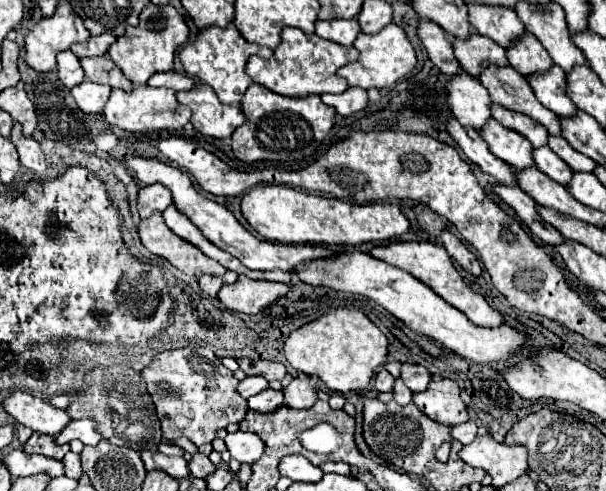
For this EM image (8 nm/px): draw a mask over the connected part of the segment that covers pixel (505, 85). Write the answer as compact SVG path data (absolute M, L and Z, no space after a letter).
M490 65L490 67L482 69L482 73L478 75L478 81L488 89L490 99L494 103L500 103L504 107L510 107L514 111L520 111L520 113L532 117L534 121L544 125L550 135L560 135L558 117L538 103L536 95L528 87L524 75L514 71L510 65L506 65L506 67Z

